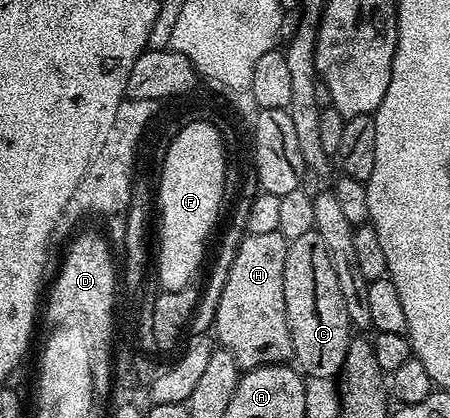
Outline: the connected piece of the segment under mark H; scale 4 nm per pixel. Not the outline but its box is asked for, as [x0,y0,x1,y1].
[212,233,293,369]

